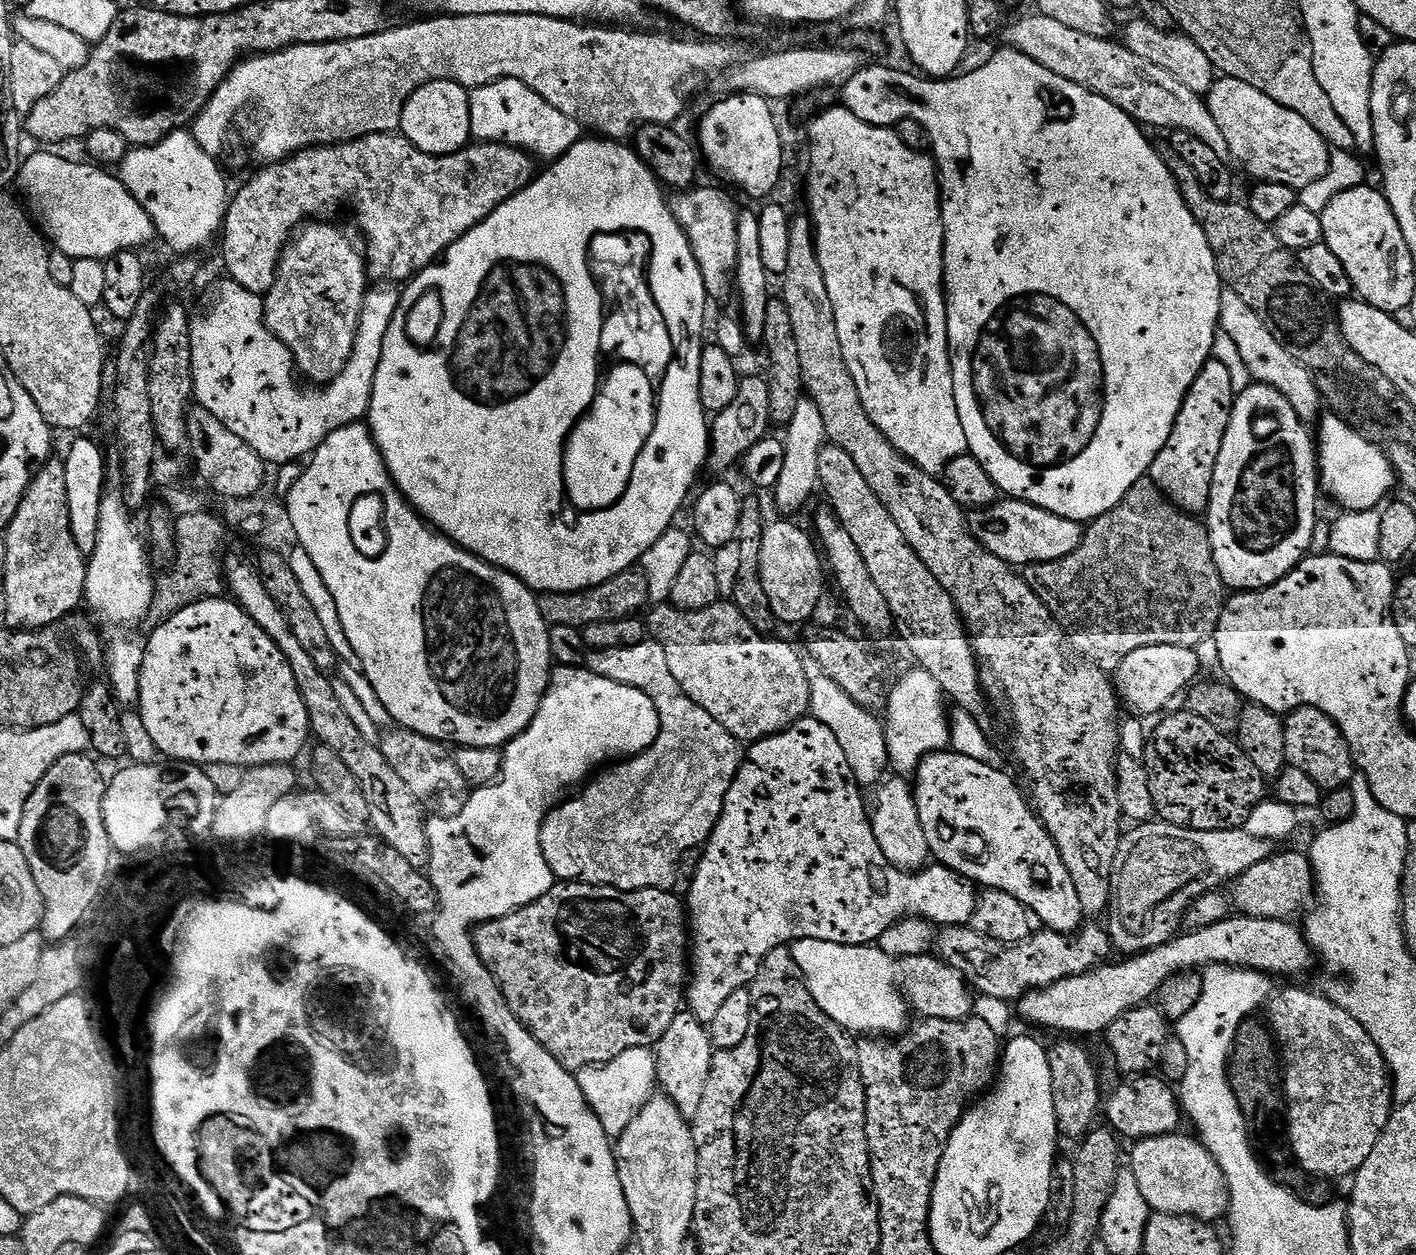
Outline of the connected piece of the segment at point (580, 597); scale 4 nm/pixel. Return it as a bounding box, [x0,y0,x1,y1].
[539,567,649,630]

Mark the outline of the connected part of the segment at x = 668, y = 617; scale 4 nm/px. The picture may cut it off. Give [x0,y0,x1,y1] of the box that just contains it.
[646,602,811,742]

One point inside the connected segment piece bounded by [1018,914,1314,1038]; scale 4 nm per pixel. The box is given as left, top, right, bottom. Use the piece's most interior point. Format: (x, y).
(1090, 1002)

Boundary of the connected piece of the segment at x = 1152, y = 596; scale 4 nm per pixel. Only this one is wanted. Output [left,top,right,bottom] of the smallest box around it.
[1022,475,1226,662]

